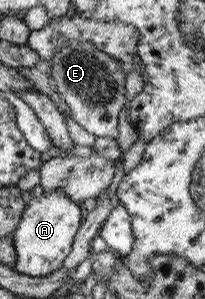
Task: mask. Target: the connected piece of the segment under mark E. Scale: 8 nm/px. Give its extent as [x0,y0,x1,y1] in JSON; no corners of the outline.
[47,42,125,139]

